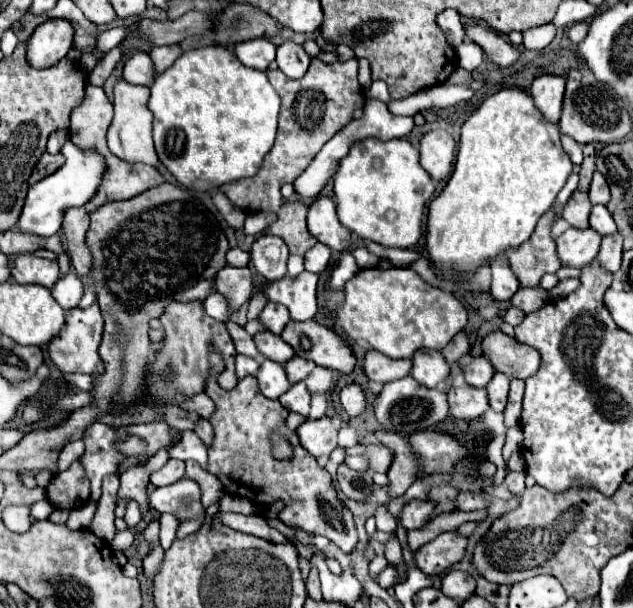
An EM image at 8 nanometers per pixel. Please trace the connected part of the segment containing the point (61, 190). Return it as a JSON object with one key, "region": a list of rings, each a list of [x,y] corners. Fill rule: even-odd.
{"region":[[[70,140],[62,146],[62,154],[66,156],[66,164],[60,170],[56,170],[54,174],[46,176],[44,180],[40,180],[40,182],[36,182],[34,186],[28,188],[28,196],[26,196],[20,220],[16,224],[16,228],[20,228],[20,232],[36,234],[36,236],[56,234],[60,230],[64,210],[70,208],[70,206],[82,206],[98,190],[102,174],[106,170],[100,154],[84,152],[78,146],[74,146]]]}

